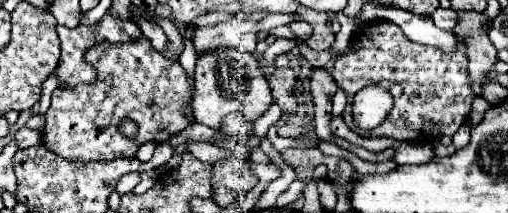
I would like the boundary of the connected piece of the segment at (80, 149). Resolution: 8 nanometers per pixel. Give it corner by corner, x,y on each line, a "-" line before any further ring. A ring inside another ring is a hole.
139,40
137,44
109,44
101,42
97,48
89,48
85,54
85,60
89,60
97,68
97,82
93,84
79,84
73,88
57,88
51,98
51,106
45,114
47,124
43,130
43,146
61,156
63,160
69,162
111,162
117,158
125,156
135,156
139,144
143,142
167,142
171,134
183,130
189,120
185,116
185,104
191,100
191,80
181,68
181,64
167,60
161,56
149,40
-
123,118
131,118
139,126
139,134
135,140
125,138
119,130
117,124

